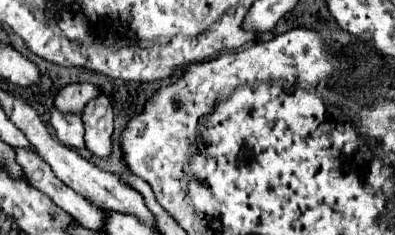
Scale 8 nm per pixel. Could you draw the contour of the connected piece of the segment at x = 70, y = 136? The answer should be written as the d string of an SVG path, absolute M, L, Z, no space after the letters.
M54 106L50 110L50 114L52 114L50 124L52 124L54 132L56 132L56 138L66 146L84 148L84 126L82 126L80 116L64 114Z

